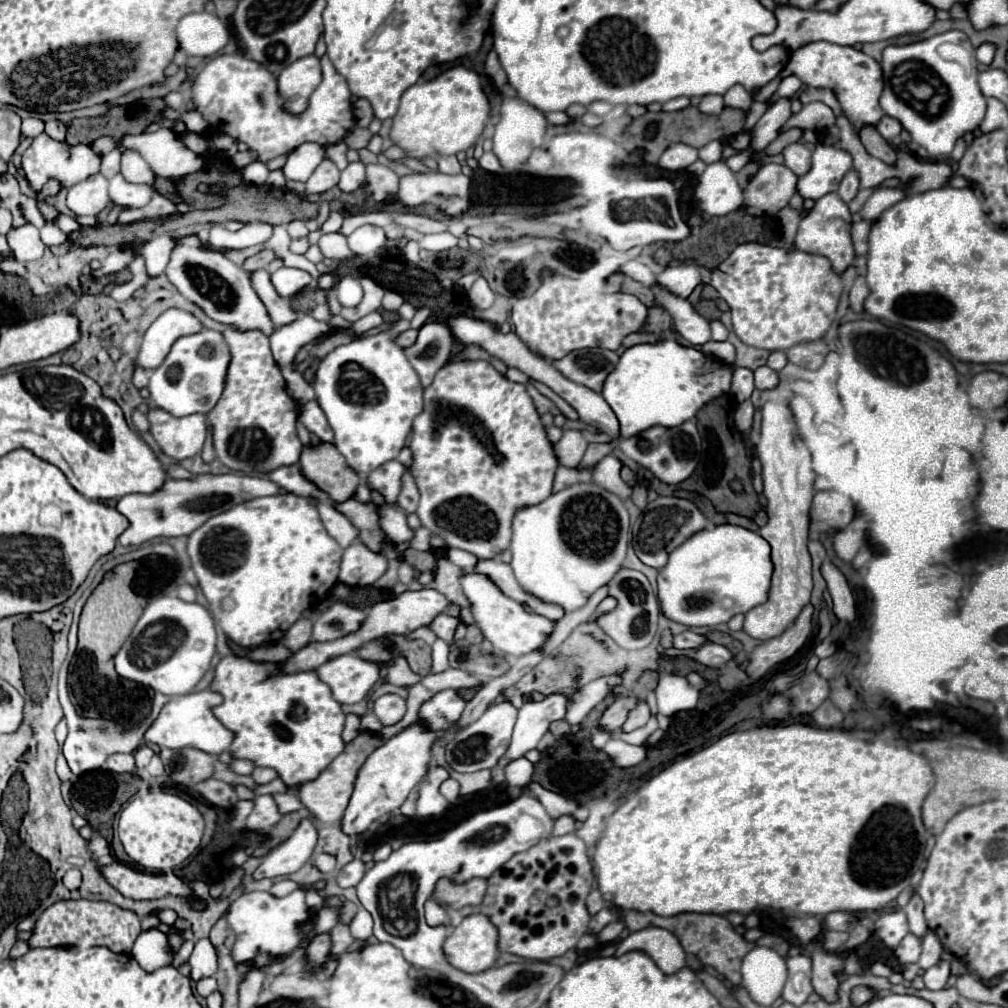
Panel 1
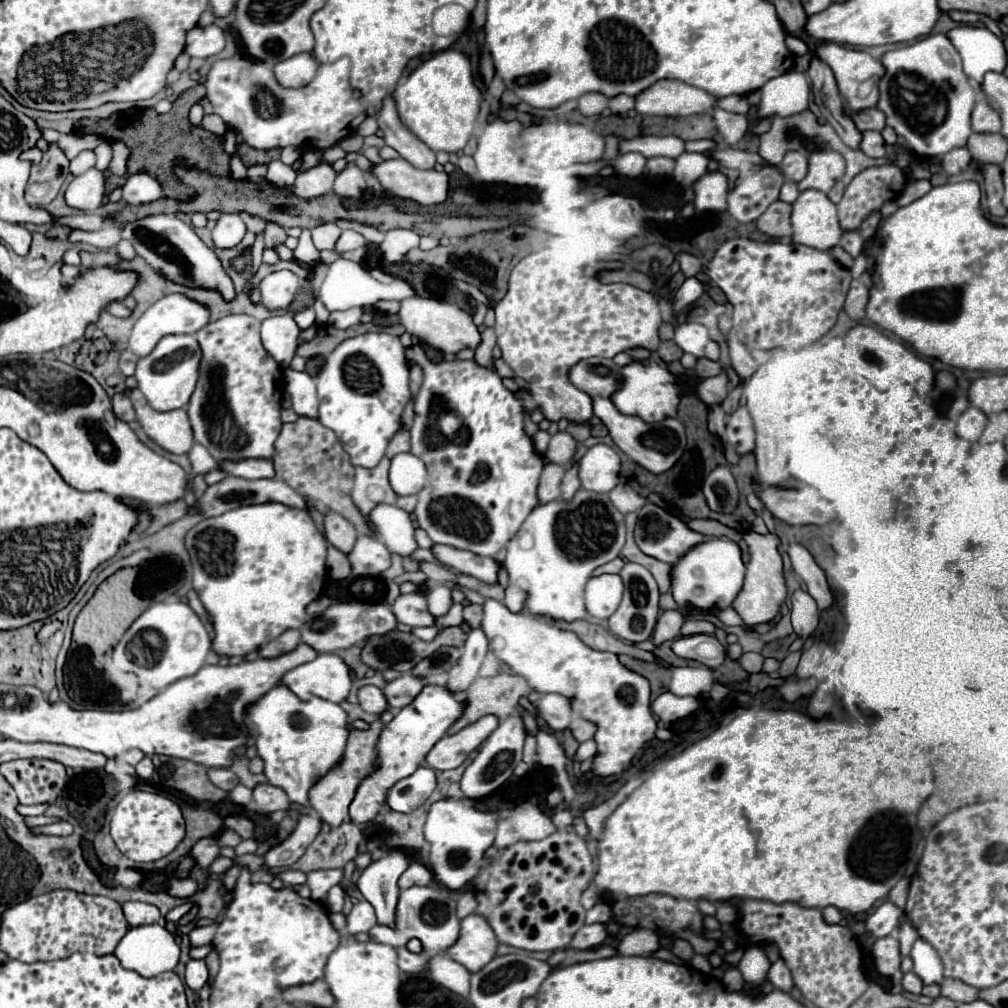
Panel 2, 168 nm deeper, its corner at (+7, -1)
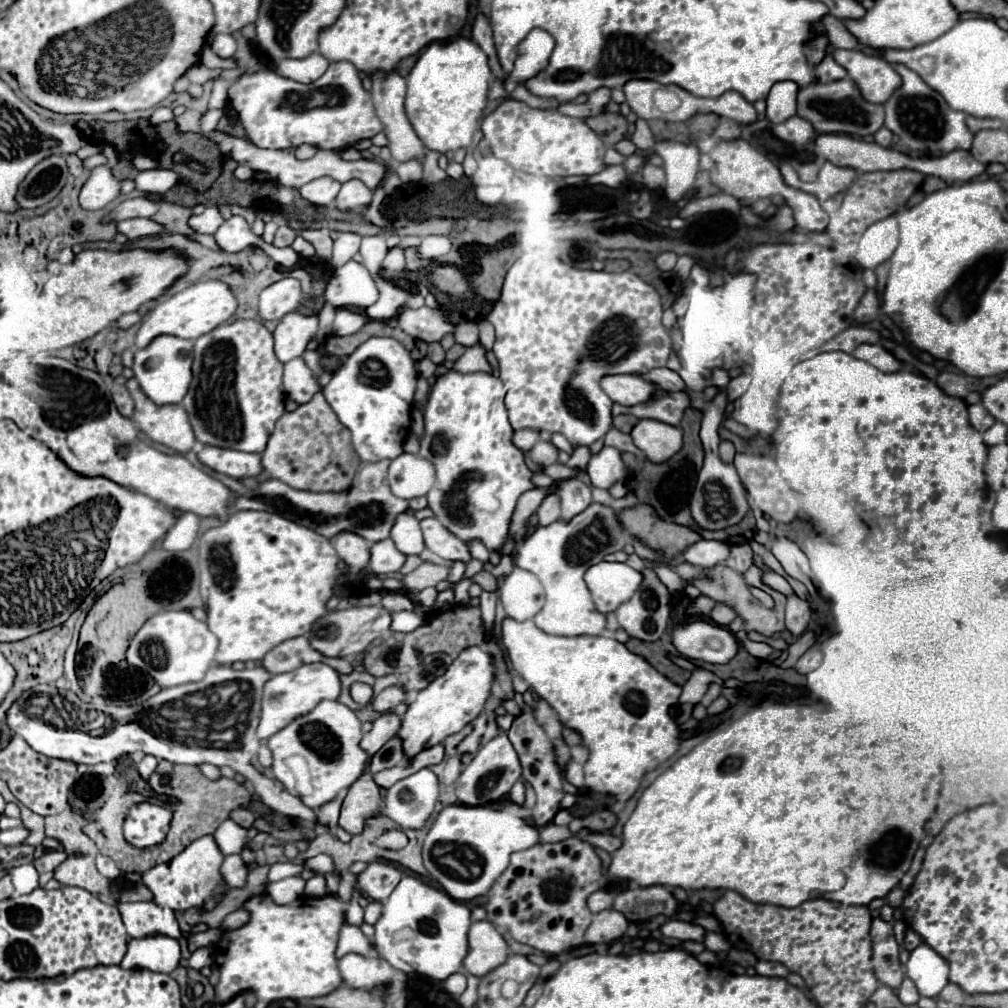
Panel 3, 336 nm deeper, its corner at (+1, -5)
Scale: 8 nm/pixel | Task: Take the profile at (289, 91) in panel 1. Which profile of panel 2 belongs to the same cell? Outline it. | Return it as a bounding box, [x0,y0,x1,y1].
[274,54,318,88]

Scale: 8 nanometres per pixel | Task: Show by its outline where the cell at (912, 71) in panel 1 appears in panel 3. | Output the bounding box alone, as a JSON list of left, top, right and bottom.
[884,66,974,154]

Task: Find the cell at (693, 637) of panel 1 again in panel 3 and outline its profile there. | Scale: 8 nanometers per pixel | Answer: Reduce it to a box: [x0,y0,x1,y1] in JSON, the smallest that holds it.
[708,602,736,626]

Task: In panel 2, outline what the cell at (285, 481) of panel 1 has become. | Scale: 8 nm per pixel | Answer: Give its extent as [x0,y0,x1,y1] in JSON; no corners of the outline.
[220,460,274,480]

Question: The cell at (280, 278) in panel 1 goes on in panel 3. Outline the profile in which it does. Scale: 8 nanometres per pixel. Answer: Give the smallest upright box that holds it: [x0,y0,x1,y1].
[258,278,302,320]

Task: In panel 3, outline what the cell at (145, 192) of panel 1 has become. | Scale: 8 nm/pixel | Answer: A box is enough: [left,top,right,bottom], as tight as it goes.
[136,168,178,196]

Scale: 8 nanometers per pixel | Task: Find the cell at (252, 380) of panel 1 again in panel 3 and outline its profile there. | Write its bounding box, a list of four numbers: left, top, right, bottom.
[182,320,284,452]

